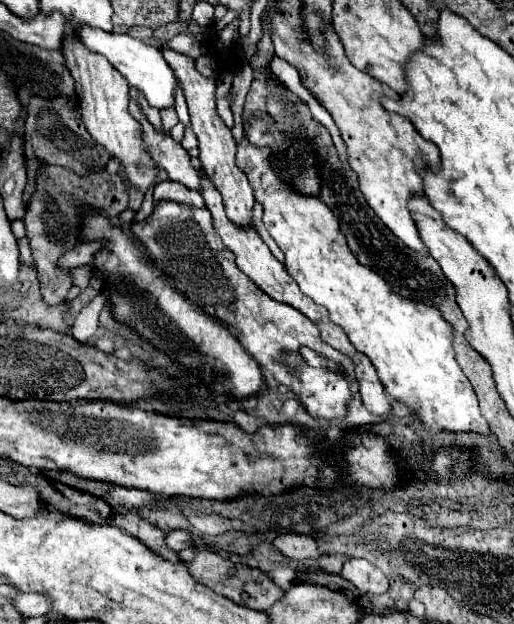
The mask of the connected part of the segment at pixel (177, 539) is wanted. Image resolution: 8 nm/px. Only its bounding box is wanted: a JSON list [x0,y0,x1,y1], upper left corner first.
[167,530,193,550]

